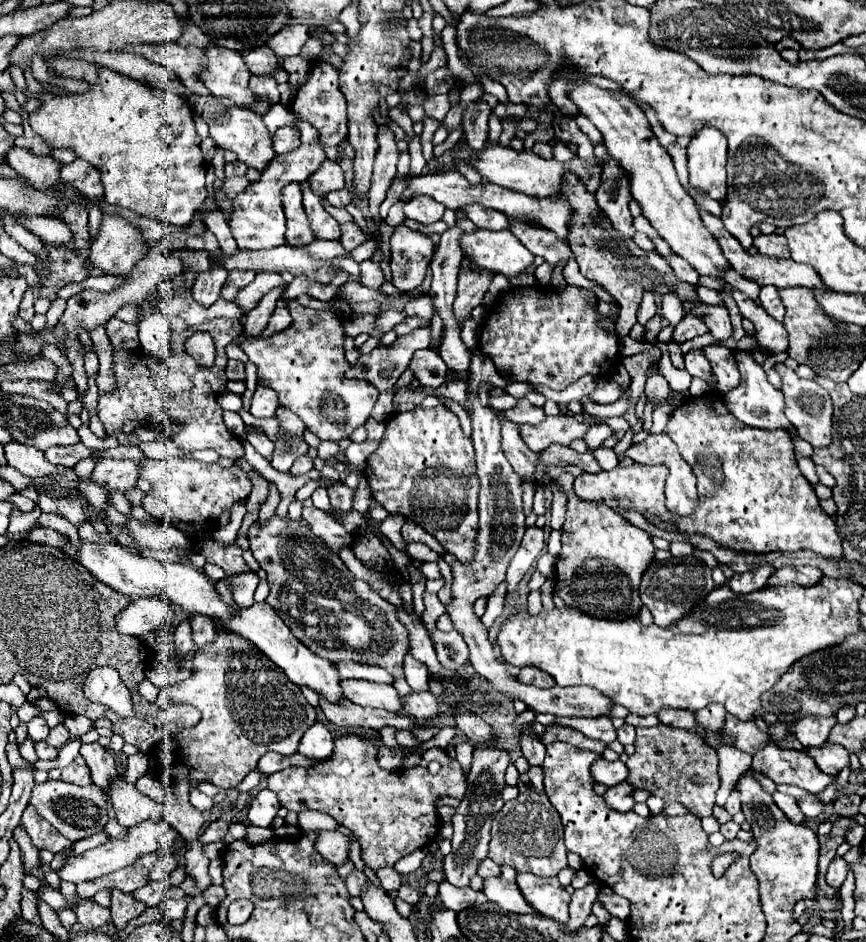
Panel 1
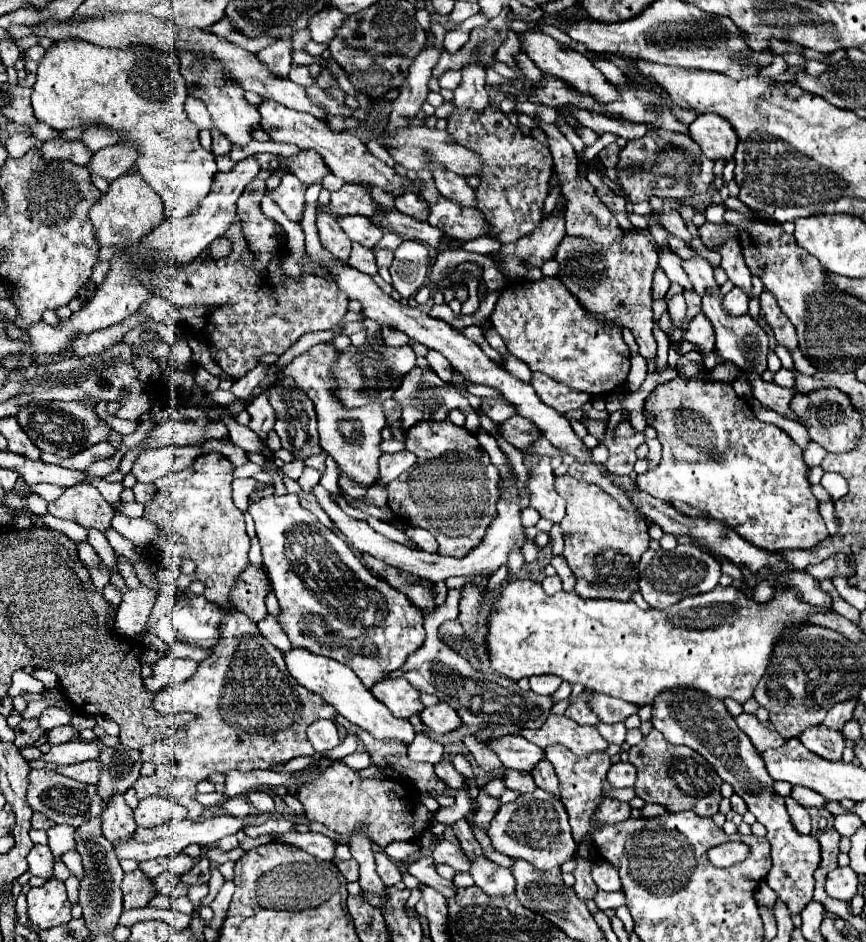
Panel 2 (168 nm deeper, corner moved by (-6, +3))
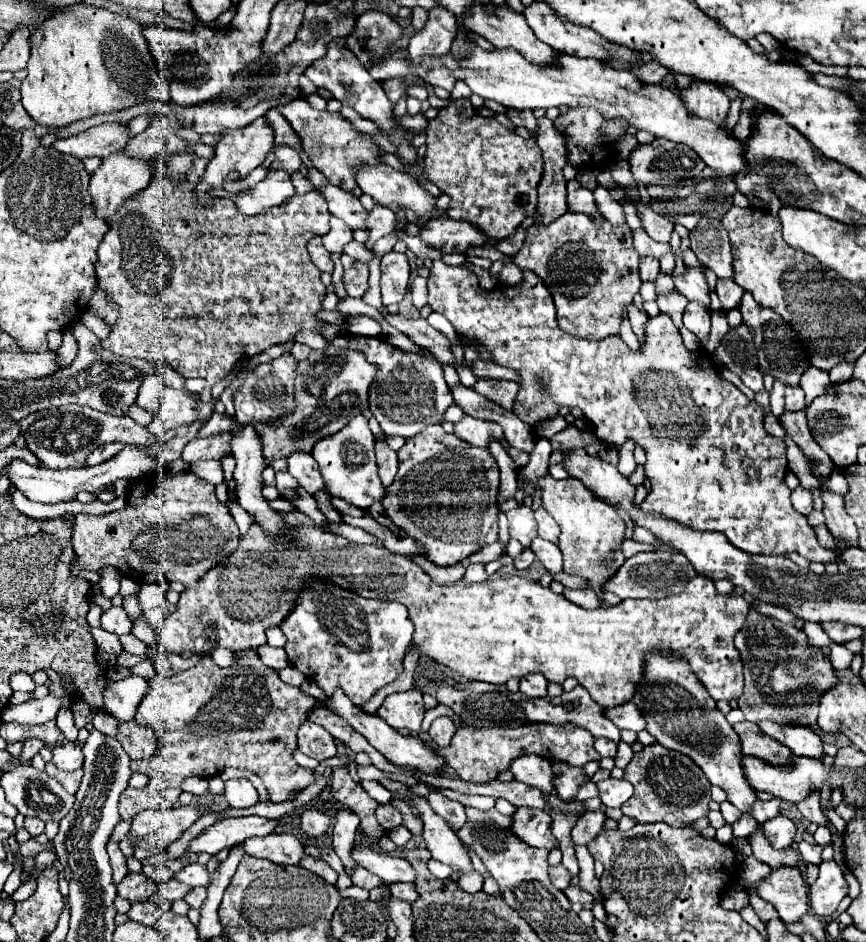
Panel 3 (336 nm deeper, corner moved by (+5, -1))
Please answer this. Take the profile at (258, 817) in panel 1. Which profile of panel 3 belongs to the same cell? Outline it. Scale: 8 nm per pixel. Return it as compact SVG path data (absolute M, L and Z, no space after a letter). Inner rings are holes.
M232 779L224 783L224 797L230 807L246 809L258 803L258 791L248 779Z

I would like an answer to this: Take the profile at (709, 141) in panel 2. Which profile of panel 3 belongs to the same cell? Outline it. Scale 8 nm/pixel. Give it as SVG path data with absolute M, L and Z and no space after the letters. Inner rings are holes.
M692 79L688 89L682 91L682 97L684 97L688 109L696 117L706 117L706 119L712 119L714 123L726 121L726 115L730 109L730 99L720 89L720 85Z

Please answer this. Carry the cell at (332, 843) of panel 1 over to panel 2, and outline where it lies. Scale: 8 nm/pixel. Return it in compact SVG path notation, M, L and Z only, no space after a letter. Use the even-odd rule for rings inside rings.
M293 831L283 837L275 837L275 839L281 843L287 843L287 845L297 845L299 849L305 849L307 853L311 853L317 859L335 859L337 843L323 833L315 833L315 831L297 833L297 831Z

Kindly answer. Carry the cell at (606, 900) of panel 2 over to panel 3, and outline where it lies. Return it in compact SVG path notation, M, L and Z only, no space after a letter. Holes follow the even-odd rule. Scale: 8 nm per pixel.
M566 887L564 889L564 893L566 893L566 897L572 901L572 903L582 903L582 905L586 905L586 903L594 903L594 897L588 893L588 891L584 891L582 887Z

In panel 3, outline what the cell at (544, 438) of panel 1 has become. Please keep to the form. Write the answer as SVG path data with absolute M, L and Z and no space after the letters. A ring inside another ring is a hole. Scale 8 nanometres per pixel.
M464 415L458 423L454 423L454 435L474 447L486 447L490 437L496 437L500 441L502 429L498 423L490 423L490 421Z

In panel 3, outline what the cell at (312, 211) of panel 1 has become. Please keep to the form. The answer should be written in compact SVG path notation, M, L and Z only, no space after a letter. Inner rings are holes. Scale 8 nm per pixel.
M312 237L312 239L308 241L308 253L310 253L310 261L312 261L320 271L328 271L328 273L334 271L334 263L332 263L332 259L330 259L330 253L324 249L320 237Z

